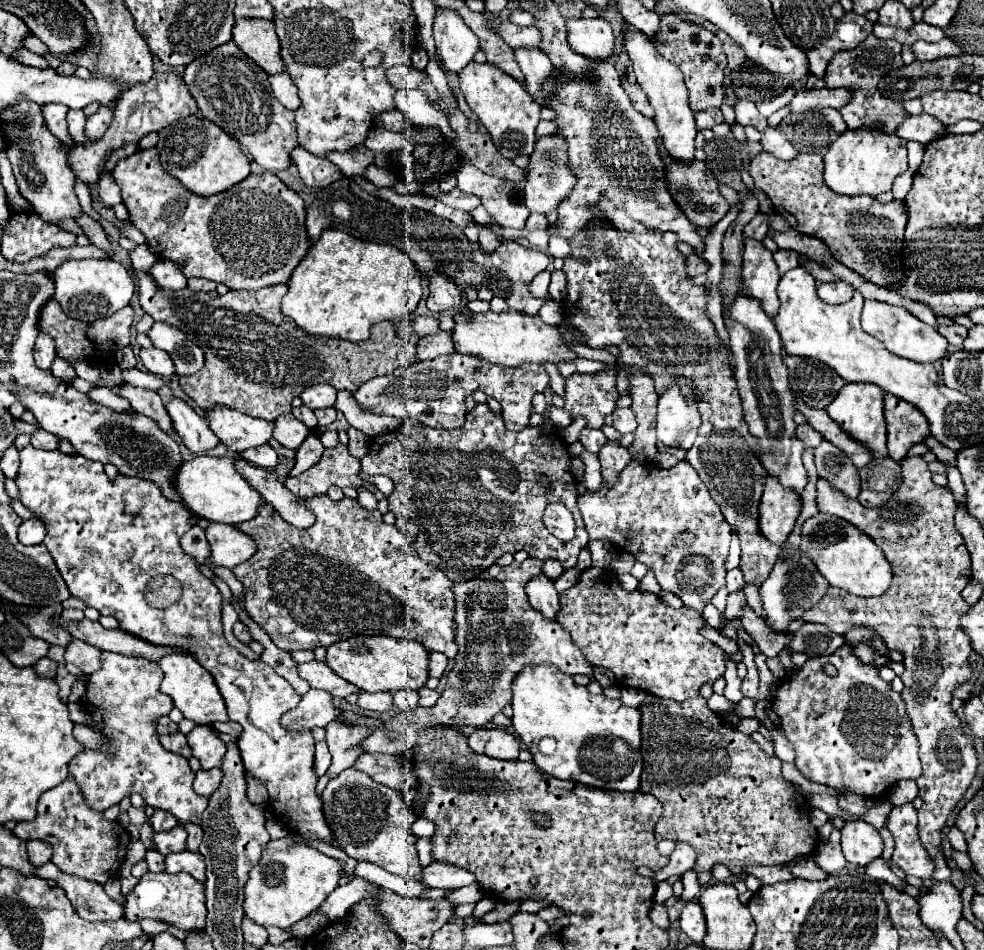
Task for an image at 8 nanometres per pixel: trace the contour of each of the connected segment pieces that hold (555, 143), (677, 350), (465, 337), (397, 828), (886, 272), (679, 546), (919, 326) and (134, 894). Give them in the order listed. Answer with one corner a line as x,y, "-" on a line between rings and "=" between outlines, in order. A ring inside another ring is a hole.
544,137
536,143
534,153
530,155
530,171
526,177
526,187
524,187
524,201
530,211
538,213
550,213
556,211
556,205
560,203
560,197
572,189
576,183
576,177
572,177
572,171
568,169
568,161
564,161
564,141
562,137
=
596,225
596,229
592,229
592,245
570,245
572,257
564,259
564,273
568,279
568,297
562,303
564,315
574,329
588,337
588,347
604,349
606,345
616,345
622,351
624,367
618,373
620,395
628,393
628,379
624,377
628,365
652,373
658,393
664,393
664,389
682,375
692,379
696,387
702,421
712,423
714,429
734,429
748,437
748,425
744,421
732,369
726,361
726,349
706,315
706,289
696,287
688,277
686,257
678,251
676,243
678,239
674,233
616,233
614,229
600,229
600,225
-
586,255
590,263
582,265
578,259
=
504,311
504,313
454,313
454,329
452,329
452,341
456,353
462,355
474,355
482,361
502,365
502,367
522,367
530,363
560,363
560,361
574,361
578,355
568,347
564,335
558,327
544,323
538,315
526,315
520,311
=
352,767
330,779
322,791
322,801
324,815
334,831
336,843
348,857
356,861
370,861
388,873
420,881
420,863
412,835
416,817
398,791
372,781
366,773
=
762,151
756,155
748,167
750,177
754,179
754,185
764,191
778,215
782,215
790,227
798,229
804,235
812,235
828,245
830,255
834,261
846,265
854,273
858,273
862,279
878,285
878,287
888,287
888,289
900,289
904,283
904,261
902,261
902,251
904,251
904,227
908,223
908,213
902,201
892,201
892,203
880,203
870,195
838,195
830,191
824,183
824,159
816,153
802,153
798,155
796,161
780,161
772,157
770,153
=
632,459
618,475
614,485
606,485
606,481
602,481
600,489
580,495
578,509
590,539
604,539
616,549
620,547
622,551
634,555
636,561
644,563
654,573
660,587
678,595
686,607
702,613
706,603
710,603
716,591
726,583
724,561
728,557
732,527
726,523
720,507
712,501
706,485
700,481
696,469
688,461
662,469
656,463
638,463
=
864,301
862,329
872,337
880,339
890,353
918,363
936,363
946,355
948,349
948,341
934,327
922,323
902,307
894,307
880,301
=
144,873
138,885
126,895
124,901
124,919
126,921
142,921
156,919
168,925
174,925
182,931
200,931
206,921
206,905
204,905
204,883
194,881
188,873
168,875
168,873

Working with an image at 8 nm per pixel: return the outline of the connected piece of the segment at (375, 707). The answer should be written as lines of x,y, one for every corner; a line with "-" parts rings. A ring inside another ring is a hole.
360,693
358,707
366,711
390,711
392,709
392,693

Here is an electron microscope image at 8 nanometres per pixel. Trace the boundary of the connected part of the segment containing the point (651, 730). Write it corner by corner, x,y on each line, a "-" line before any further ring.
696,697
696,699
688,699
684,703
678,701
670,701
670,699
656,699
650,705
640,707
642,711
642,757
644,757
644,771
642,771
642,783
640,783
640,791
644,793
652,793
654,797
660,799
664,813
660,817
660,821
656,823
656,837
658,839
674,839
674,841
684,841
690,843
696,853
698,859
694,863
694,871
698,873
698,883
702,887
706,887
712,879
712,867
714,865
726,865
730,867
730,871
734,875
742,875
742,867
748,863
758,863
758,865
790,865
792,861
806,857
810,853
814,853
814,849
818,847
818,831
810,825
810,807
806,797
790,783
782,777
782,761
778,757
770,757
766,755
760,745
756,741
752,741
750,735
740,733
738,729
730,729
724,725
724,719
710,711
706,707
706,699
704,697

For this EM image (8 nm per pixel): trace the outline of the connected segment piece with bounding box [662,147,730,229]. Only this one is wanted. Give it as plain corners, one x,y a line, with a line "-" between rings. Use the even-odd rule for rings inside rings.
662,147
662,155
664,155
664,161
668,163
668,191
672,193
676,203
680,203
680,209
694,225
710,229
714,225
714,217
730,209
728,201
718,191
718,183
712,177
712,171
706,167
704,161
694,161
692,165
676,165
676,161
668,161
664,147

